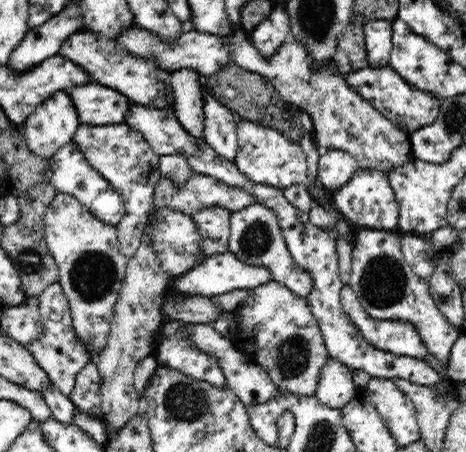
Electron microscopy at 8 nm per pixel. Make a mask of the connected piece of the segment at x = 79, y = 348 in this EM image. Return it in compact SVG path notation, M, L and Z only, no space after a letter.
M54 282L48 287L39 297L40 322L42 322L43 329L37 340L28 343L25 347L30 351L41 369L48 374L52 384L56 385L62 393L68 395L74 390L74 384L76 384L79 373L94 361L90 355L90 347L86 343L82 343L74 331L69 301L64 295L61 285Z

